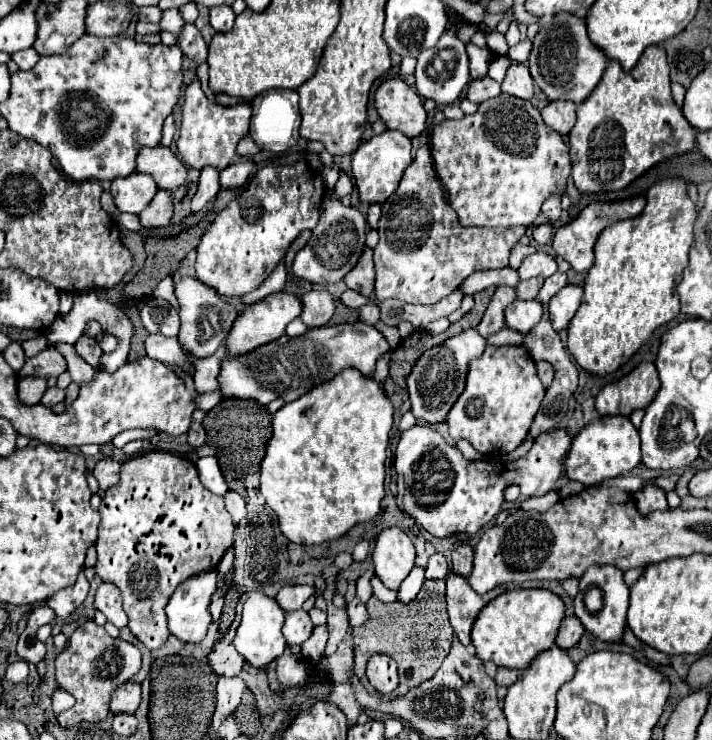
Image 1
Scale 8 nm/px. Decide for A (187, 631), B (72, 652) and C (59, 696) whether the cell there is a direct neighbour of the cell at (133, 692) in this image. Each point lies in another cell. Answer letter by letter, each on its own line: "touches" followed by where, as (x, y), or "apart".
A: apart
B: touches (115, 690)
C: apart

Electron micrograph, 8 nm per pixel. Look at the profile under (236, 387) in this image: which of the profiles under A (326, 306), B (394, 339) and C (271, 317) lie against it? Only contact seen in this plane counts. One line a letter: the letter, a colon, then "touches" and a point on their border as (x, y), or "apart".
A: touches (317, 327)
B: touches (383, 335)
C: touches (256, 347)

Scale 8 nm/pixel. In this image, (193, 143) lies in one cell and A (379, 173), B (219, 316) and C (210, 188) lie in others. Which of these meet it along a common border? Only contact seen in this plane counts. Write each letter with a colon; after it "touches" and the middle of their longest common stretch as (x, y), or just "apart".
A: apart
B: apart
C: touches (211, 167)

